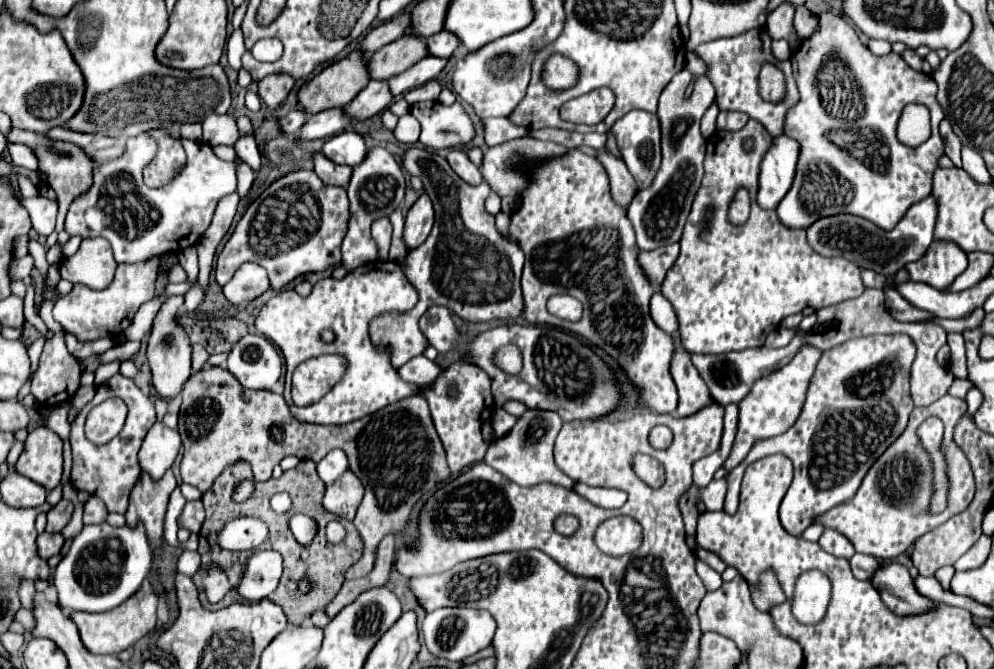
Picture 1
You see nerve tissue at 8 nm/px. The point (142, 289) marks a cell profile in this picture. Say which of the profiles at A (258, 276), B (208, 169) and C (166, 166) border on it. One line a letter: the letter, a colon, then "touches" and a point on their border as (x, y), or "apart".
A: apart
B: touches (138, 261)
C: apart

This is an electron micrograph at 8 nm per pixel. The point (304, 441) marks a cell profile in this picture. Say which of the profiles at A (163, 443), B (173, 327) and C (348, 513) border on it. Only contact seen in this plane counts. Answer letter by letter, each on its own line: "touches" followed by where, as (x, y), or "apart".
A: touches (180, 436)
B: touches (185, 382)
C: touches (363, 489)

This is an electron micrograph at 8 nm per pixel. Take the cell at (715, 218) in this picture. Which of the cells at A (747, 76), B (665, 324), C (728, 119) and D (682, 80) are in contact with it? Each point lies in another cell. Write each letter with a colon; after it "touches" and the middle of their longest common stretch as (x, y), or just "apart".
A: touches (762, 125)
B: touches (663, 295)
C: touches (733, 131)
D: touches (697, 190)

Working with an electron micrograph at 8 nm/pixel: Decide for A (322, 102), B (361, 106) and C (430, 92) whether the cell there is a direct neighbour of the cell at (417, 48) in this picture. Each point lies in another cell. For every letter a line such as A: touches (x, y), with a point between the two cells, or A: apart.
A: touches (367, 70)
B: touches (378, 80)
C: apart

